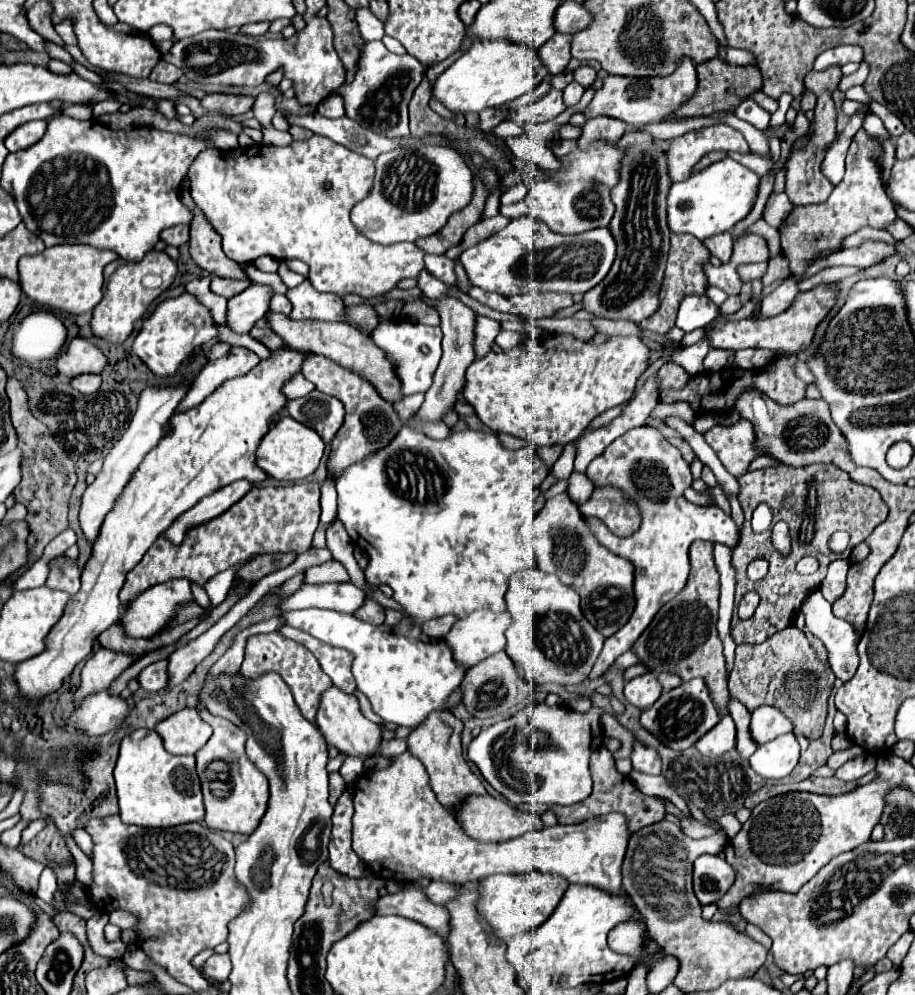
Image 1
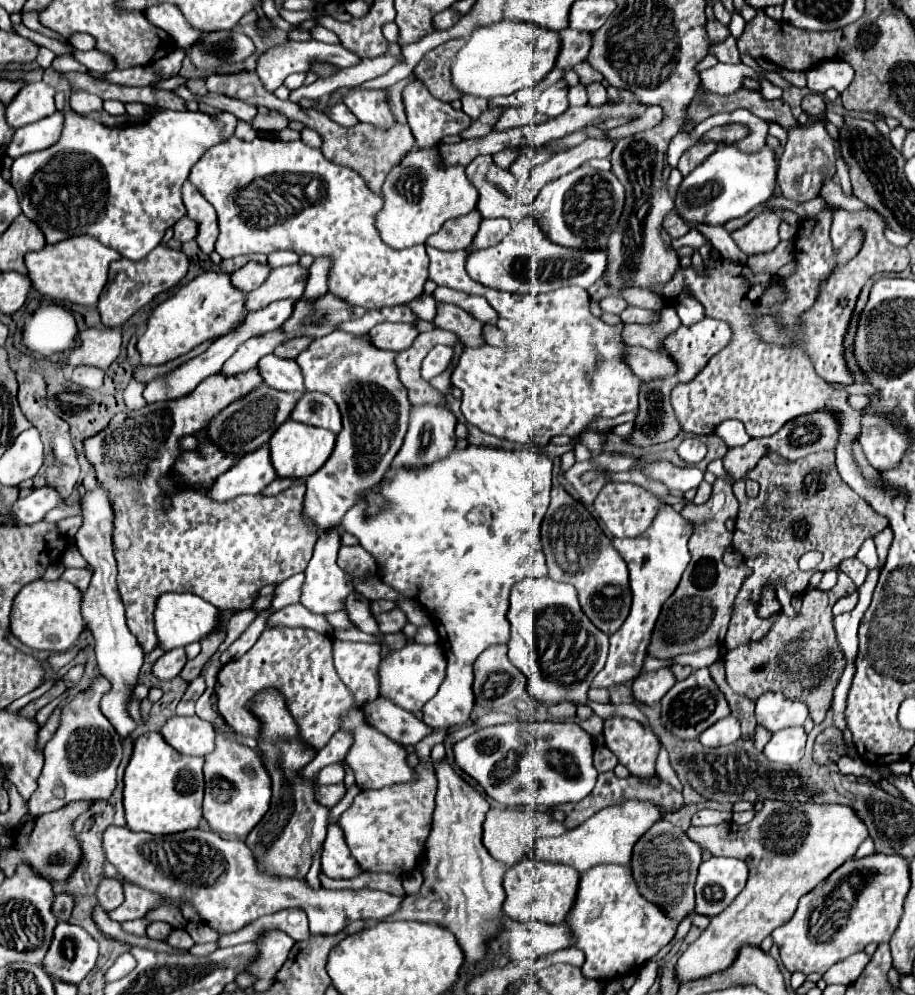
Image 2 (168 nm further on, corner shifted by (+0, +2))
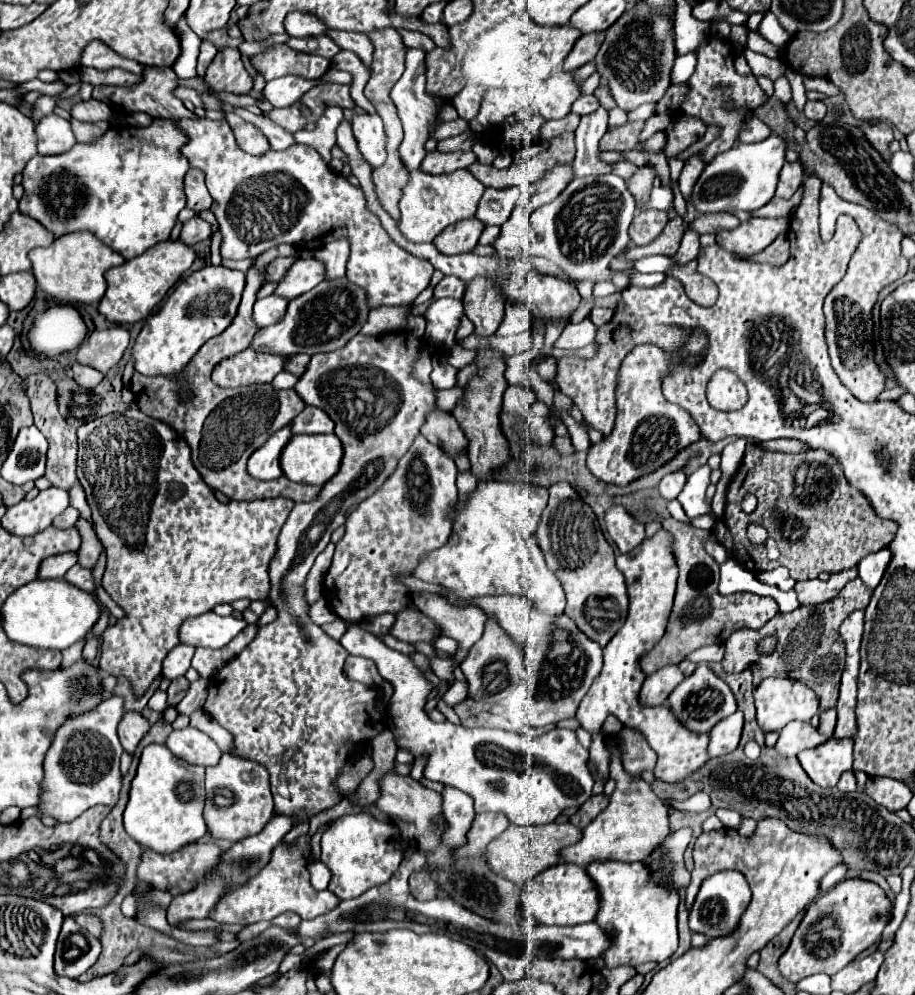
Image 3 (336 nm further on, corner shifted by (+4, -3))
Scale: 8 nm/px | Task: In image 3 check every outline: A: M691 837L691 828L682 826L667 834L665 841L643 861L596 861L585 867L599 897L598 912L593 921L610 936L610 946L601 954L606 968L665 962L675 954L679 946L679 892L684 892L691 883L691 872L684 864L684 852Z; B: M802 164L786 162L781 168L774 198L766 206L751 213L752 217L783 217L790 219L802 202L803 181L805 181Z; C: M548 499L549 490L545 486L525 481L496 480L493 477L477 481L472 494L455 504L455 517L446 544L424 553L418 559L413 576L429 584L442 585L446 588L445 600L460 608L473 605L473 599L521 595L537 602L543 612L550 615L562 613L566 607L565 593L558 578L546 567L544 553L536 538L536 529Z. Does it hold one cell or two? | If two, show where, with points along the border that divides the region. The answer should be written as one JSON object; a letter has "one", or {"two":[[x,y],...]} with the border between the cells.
{"A":{"two":[[643,861],[655,883],[678,893]]},"B":{"two":[[802,184],[789,198],[774,195]]},"C":"one"}

